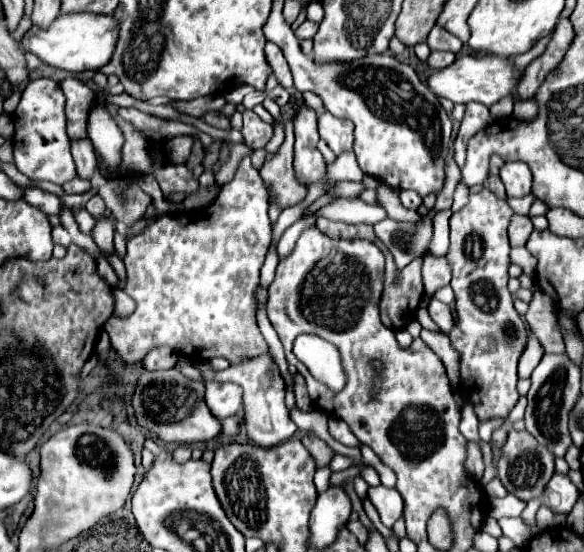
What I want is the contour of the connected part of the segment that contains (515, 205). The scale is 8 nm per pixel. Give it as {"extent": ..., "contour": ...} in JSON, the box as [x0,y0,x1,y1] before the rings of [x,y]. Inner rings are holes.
{"extent":[507,193,535,215],"contour":[[[529,193],[529,195],[521,197],[521,199],[507,199],[509,207],[511,207],[515,213],[521,213],[521,215],[529,215],[529,207],[533,205],[533,201],[535,201],[535,195],[533,195],[533,193]]]}

